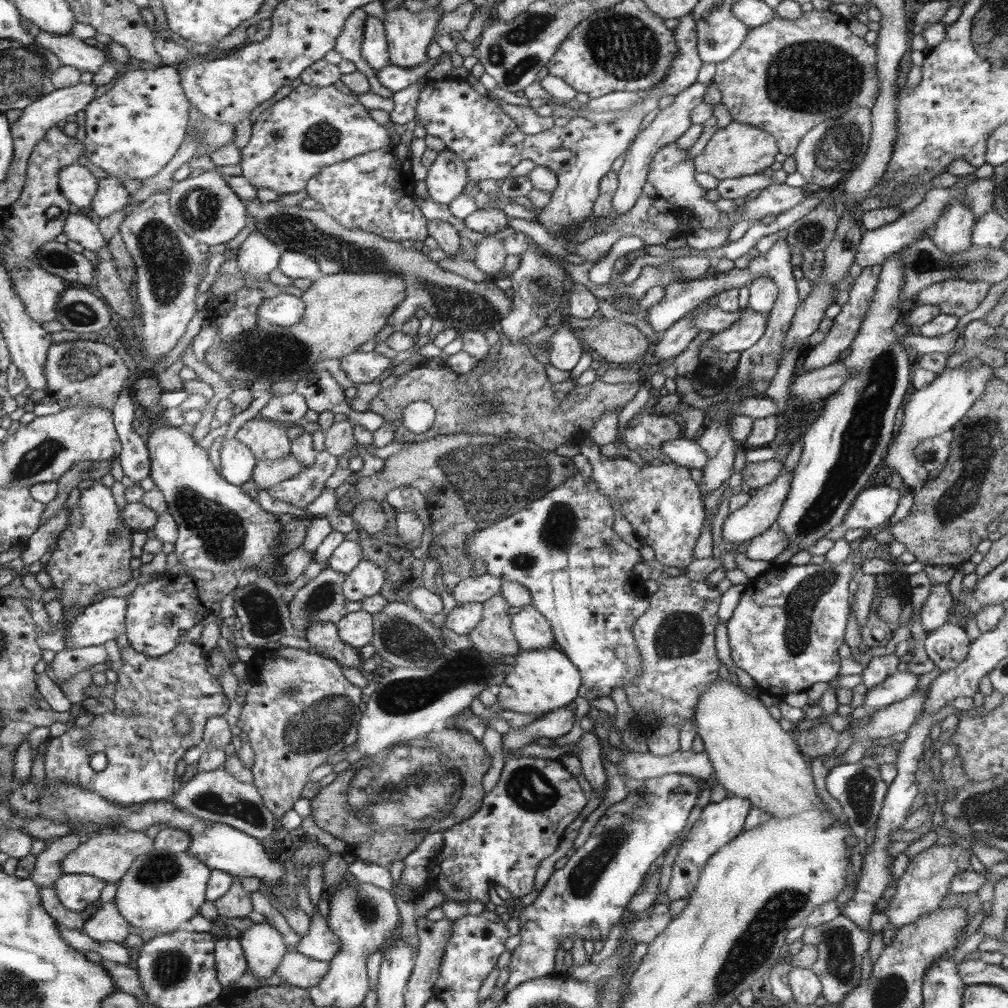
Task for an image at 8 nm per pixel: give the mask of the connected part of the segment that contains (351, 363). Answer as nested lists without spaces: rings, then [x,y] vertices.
[[[354,351],[340,359],[340,362],[342,370],[354,384],[368,384],[368,382],[374,382],[375,378],[380,378],[380,374],[388,366],[392,370],[394,368],[392,360],[394,359],[376,354],[376,351]]]

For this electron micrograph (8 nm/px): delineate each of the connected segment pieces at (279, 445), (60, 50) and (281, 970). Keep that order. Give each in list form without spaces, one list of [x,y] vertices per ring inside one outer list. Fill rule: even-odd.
[[[251,419],[237,431],[235,438],[250,448],[256,460],[276,460],[291,454],[287,427],[280,421]]]
[[[24,17],[27,27],[35,36],[37,44],[54,53],[63,65],[77,68],[81,72],[90,72],[93,75],[107,63],[111,57],[107,50],[90,46],[83,40],[76,39],[72,34],[68,36],[56,36],[38,26],[32,24]]]
[[[288,950],[275,975],[284,978],[284,984],[308,989],[323,981],[329,973],[329,966],[329,961],[314,960],[299,952]]]

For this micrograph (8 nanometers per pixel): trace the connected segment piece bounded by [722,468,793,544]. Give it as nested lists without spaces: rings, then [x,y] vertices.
[[[783,468],[774,482],[751,490],[748,502],[725,519],[722,527],[723,542],[737,544],[768,531],[784,507],[792,478],[792,473]]]

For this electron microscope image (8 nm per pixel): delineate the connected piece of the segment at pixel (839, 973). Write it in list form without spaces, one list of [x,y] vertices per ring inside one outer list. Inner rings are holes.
[[[838,915],[830,922],[807,926],[802,934],[802,944],[815,946],[817,959],[811,969],[820,977],[823,986],[823,996],[827,1004],[838,1006],[841,1000],[853,991],[862,980],[860,967],[862,958],[867,954],[871,934],[858,928],[847,916]]]

